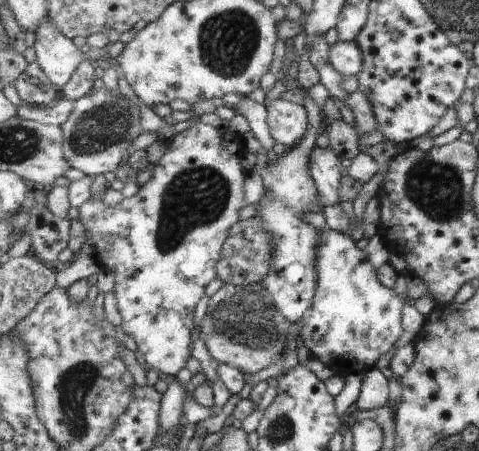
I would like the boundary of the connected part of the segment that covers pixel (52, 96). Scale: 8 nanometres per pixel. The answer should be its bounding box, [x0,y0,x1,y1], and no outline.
[16,61,64,105]

